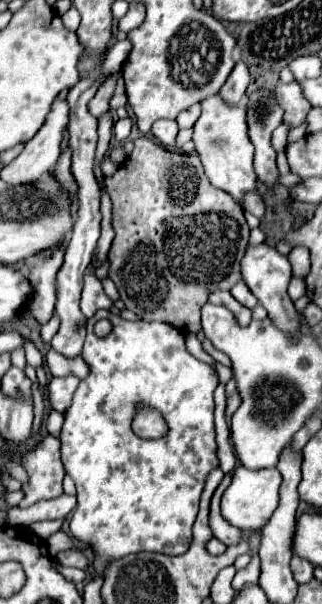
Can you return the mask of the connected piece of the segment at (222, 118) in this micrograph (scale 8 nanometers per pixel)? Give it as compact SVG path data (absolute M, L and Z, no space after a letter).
M219 94L201 103L201 117L193 127L195 151L201 157L209 183L229 193L237 203L243 203L247 193L257 193L257 175L253 169L253 145L247 137L245 107L228 106Z

